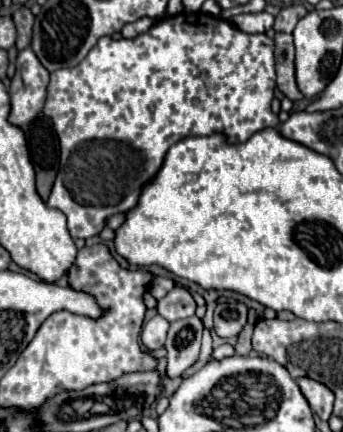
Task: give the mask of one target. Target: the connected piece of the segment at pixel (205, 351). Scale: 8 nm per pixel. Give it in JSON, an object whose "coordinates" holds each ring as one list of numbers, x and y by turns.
{"coordinates":[[204,327,204,333,202,333,202,351,200,351,200,357,198,357,198,361,192,365,192,367,188,367,184,373,182,373,182,379,186,379,186,377,190,377,190,375,194,375,206,361,210,361,212,359,212,337,210,337,210,331]]}

